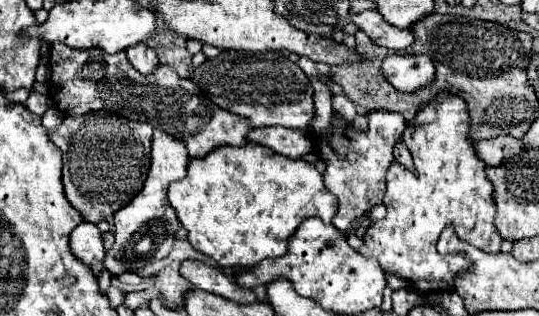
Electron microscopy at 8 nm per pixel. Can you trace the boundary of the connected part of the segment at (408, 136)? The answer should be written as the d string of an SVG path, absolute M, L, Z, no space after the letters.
M442 93L442 97L438 101L434 101L434 105L424 105L424 109L418 111L416 123L404 131L402 139L412 153L414 171L406 169L400 163L392 163L392 167L386 173L388 189L384 195L384 205L386 205L388 213L382 221L376 221L366 231L366 235L362 237L364 243L358 249L358 253L366 255L366 257L374 255L386 273L406 279L412 285L412 289L420 291L422 295L438 293L438 289L440 289L440 293L452 291L456 273L460 269L468 269L472 265L472 261L464 255L460 259L448 259L436 251L436 241L444 227L452 225L456 235L462 241L472 241L472 243L474 241L492 241L492 249L488 247L488 251L492 251L492 253L498 253L500 243L502 243L502 237L494 225L494 199L492 199L492 185L490 185L490 181L486 181L486 173L484 173L486 165L478 159L478 155L468 139L466 105L462 105L462 101L458 101L458 97L450 97L448 93Z

